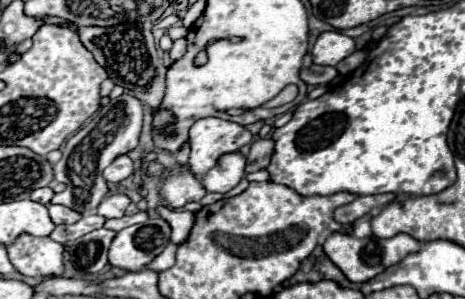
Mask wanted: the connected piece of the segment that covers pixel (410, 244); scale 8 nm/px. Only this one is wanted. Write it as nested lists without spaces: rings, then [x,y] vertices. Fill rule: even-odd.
[[[331,233],[325,239],[323,249],[325,249],[327,257],[345,273],[345,277],[349,277],[351,283],[365,283],[365,281],[373,279],[375,275],[379,275],[381,271],[385,271],[387,267],[401,261],[403,257],[407,257],[409,253],[417,253],[421,249],[421,243],[407,233],[399,233],[389,239],[381,239],[381,237],[357,239],[347,233]]]

